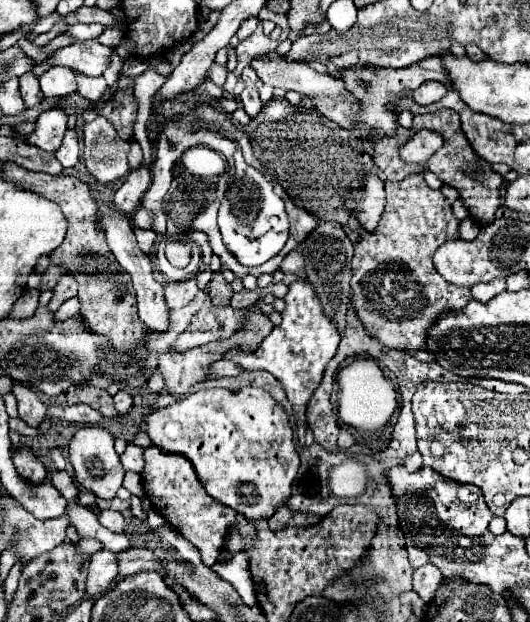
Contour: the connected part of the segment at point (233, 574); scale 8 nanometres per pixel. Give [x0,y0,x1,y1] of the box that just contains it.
[211,552,257,606]

